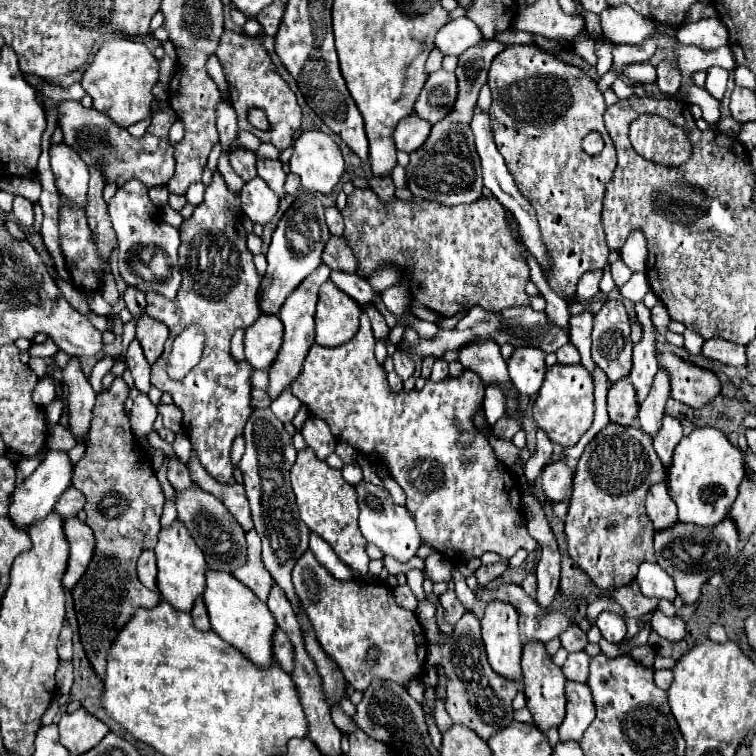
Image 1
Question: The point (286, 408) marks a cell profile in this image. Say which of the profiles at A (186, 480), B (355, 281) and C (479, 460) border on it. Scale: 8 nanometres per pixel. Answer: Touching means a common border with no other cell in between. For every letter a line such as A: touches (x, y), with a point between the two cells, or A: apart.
A: apart
B: apart
C: touches (295, 395)

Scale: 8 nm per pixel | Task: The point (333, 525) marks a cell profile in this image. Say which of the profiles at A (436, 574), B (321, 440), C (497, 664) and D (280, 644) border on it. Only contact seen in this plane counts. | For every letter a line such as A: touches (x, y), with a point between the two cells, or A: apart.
A: apart
B: touches (315, 454)
C: apart
D: apart

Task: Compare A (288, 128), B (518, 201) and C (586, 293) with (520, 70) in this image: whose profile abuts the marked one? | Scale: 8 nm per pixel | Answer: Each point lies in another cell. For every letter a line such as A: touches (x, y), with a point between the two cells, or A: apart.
A: apart
B: touches (519, 191)
C: touches (581, 277)

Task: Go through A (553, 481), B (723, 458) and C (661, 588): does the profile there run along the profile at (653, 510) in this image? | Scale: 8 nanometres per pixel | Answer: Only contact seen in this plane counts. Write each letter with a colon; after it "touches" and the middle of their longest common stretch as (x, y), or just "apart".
A: apart
B: touches (672, 500)
C: apart

